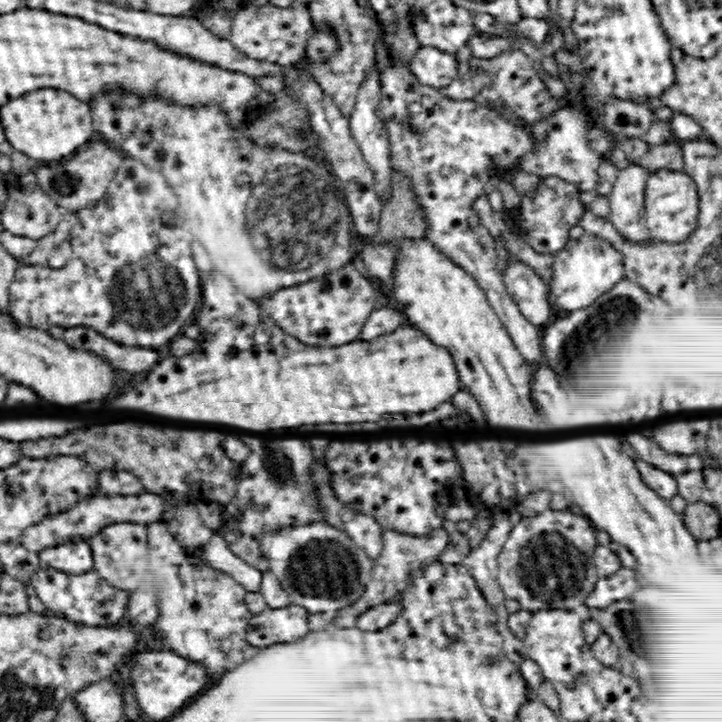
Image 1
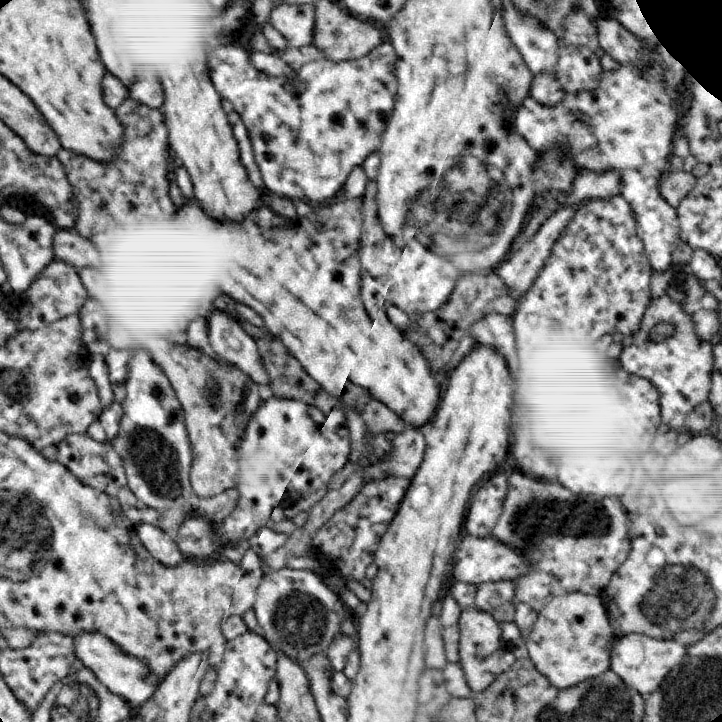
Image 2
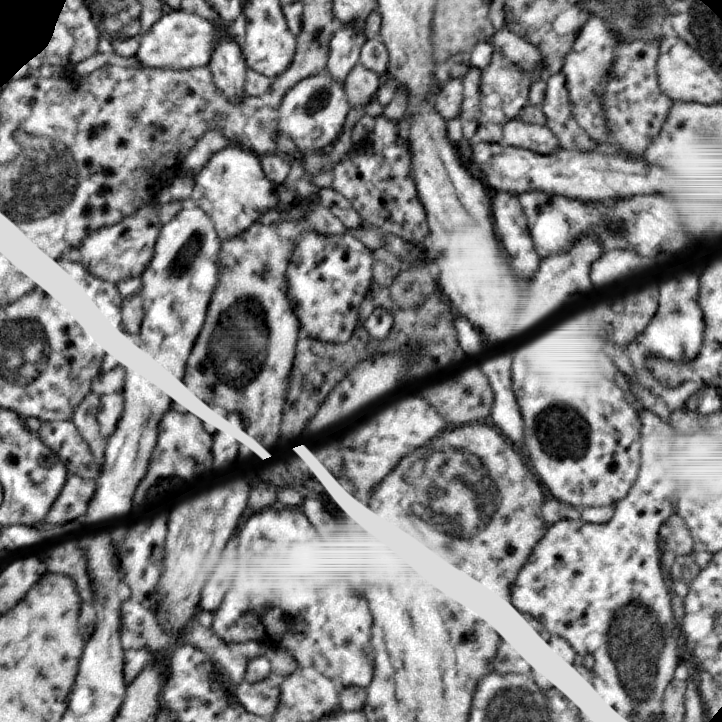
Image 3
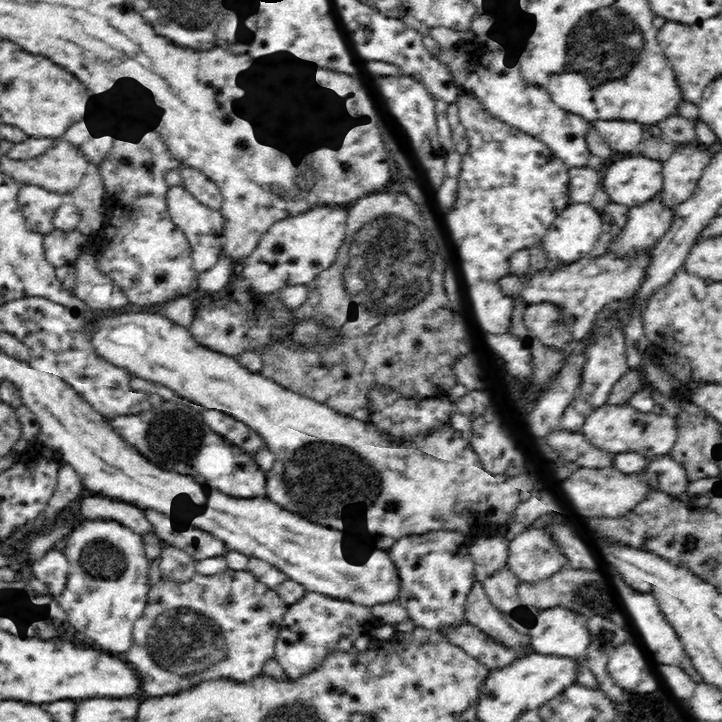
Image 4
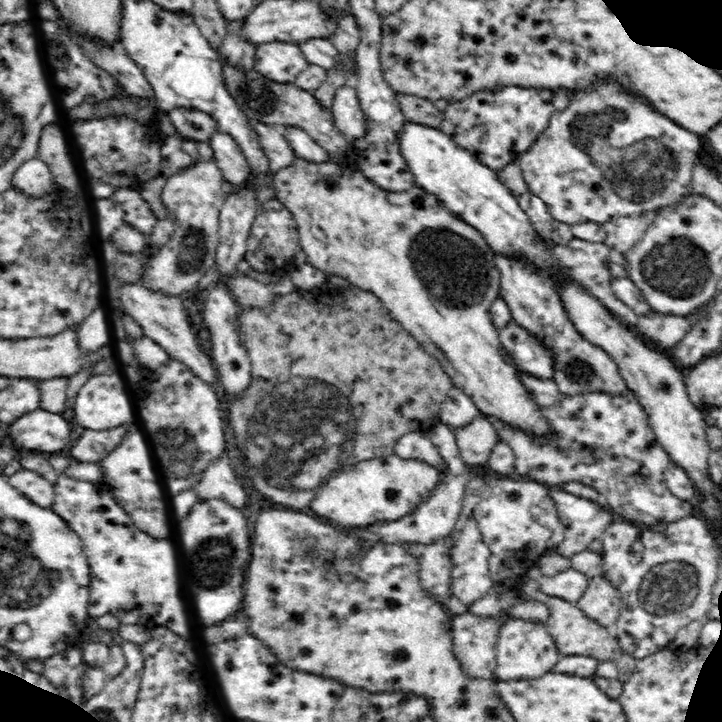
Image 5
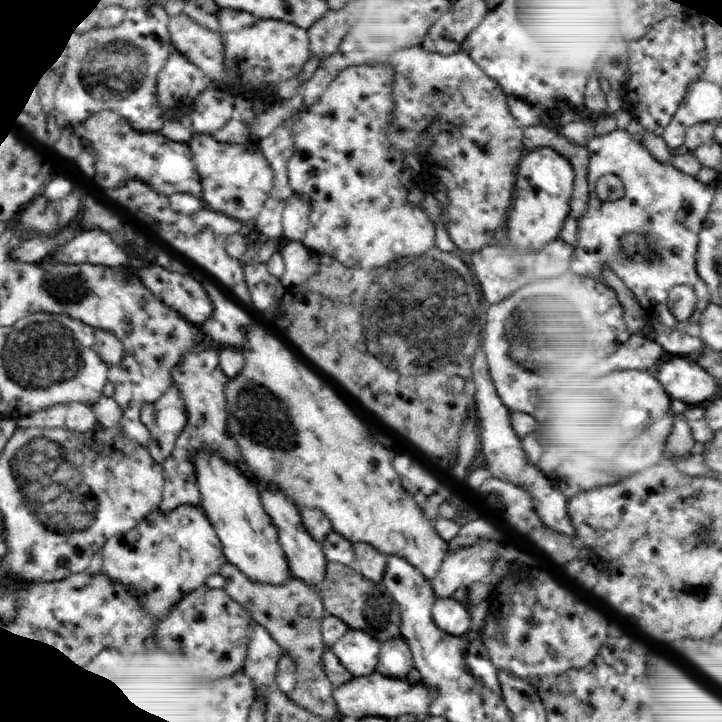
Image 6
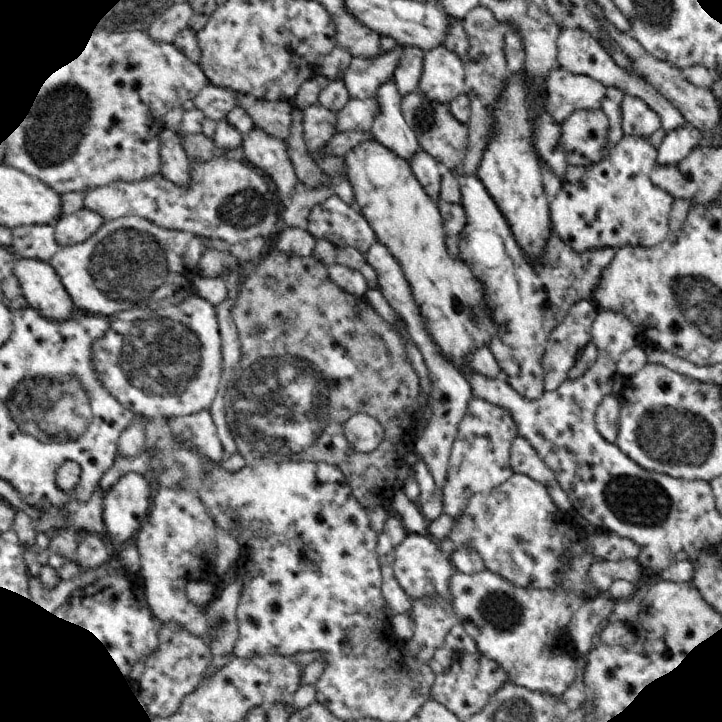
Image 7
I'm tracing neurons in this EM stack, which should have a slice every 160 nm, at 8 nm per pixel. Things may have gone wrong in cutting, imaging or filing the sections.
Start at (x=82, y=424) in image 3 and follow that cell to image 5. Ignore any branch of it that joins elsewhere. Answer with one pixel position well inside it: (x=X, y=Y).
(x=622, y=232)

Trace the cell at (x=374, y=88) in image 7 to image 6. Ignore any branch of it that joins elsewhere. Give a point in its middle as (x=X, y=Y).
(x=450, y=617)

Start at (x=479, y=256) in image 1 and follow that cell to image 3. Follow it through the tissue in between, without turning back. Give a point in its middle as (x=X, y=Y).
(x=582, y=435)

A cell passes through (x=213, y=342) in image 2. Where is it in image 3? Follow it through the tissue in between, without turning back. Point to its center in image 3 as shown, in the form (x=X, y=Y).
(x=223, y=450)

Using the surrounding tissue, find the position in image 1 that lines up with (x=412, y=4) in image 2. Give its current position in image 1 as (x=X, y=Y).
(x=89, y=107)

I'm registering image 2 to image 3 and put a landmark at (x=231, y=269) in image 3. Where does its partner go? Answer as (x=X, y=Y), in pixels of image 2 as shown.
(x=206, y=457)

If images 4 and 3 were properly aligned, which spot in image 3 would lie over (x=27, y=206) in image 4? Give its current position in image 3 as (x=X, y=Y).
(x=251, y=697)

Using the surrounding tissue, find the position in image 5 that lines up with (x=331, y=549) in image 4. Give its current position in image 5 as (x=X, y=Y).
(x=473, y=204)

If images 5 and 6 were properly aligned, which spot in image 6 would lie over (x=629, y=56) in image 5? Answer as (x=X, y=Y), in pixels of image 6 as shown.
(x=21, y=577)

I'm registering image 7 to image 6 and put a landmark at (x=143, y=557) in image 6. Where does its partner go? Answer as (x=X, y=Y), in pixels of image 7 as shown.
(x=629, y=219)

